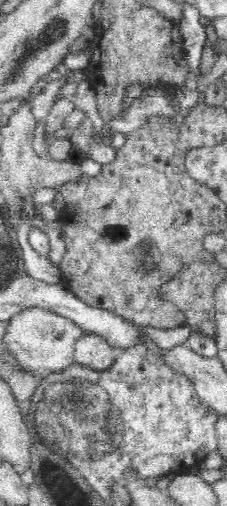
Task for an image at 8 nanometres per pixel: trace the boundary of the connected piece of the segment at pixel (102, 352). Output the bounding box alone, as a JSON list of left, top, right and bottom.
[74,332,119,371]

